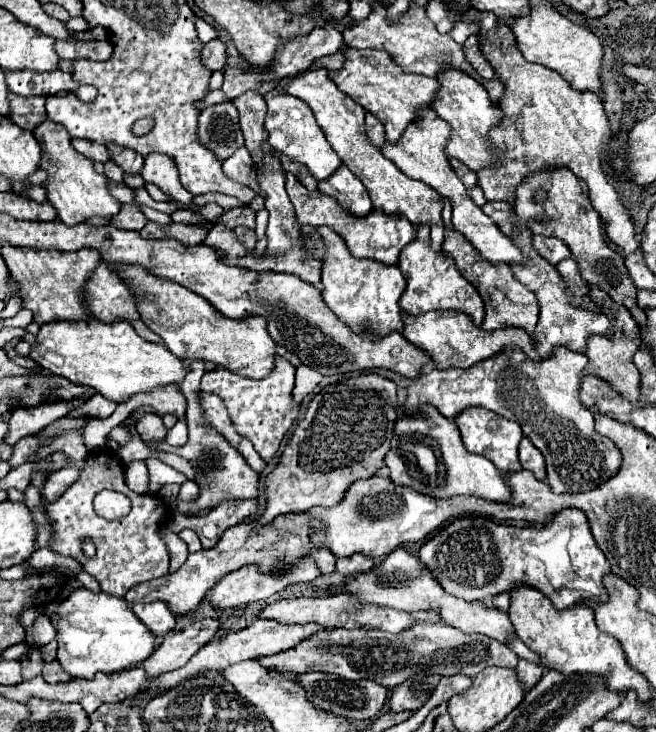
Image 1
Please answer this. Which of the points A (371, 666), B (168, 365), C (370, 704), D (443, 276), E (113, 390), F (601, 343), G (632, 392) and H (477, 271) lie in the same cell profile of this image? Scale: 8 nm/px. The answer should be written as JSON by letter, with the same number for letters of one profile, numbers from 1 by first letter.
{"A":1,"B":2,"C":3,"D":4,"E":2,"F":5,"G":5,"H":6}

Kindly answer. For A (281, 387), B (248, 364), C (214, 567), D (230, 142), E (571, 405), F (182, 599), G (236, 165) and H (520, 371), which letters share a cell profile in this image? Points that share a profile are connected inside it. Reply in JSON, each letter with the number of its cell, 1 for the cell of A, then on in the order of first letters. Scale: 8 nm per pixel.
{"A":1,"B":2,"C":3,"D":4,"E":5,"F":3,"G":6,"H":5}

